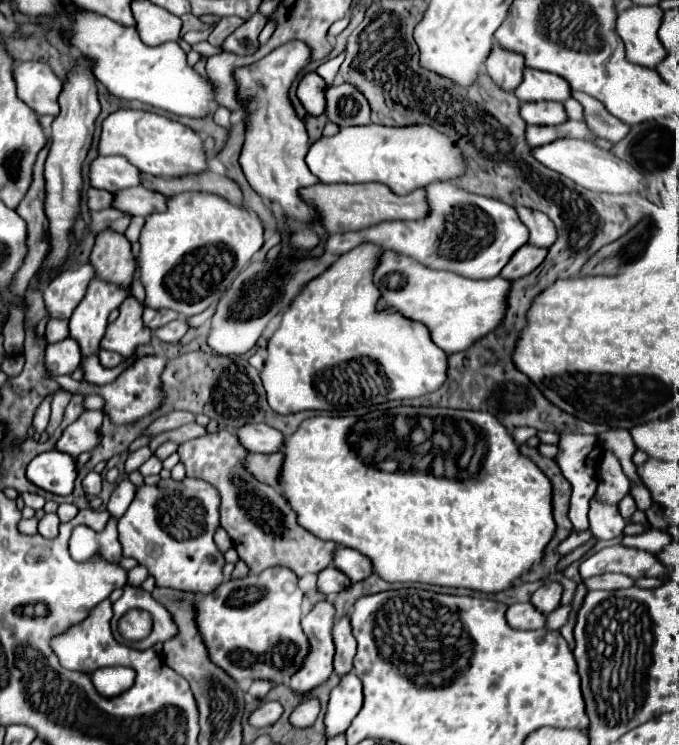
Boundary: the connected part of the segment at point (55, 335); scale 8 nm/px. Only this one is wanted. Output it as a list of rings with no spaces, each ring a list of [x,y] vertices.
[[[50,318],[50,326],[48,326],[48,332],[46,332],[46,338],[48,338],[48,344],[68,338],[68,320]]]

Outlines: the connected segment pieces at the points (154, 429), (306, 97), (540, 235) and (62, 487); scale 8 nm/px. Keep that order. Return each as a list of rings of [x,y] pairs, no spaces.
[[[174,410],[174,412],[168,412],[166,416],[160,416],[158,420],[154,420],[146,434],[162,434],[166,430],[174,430],[174,428],[180,428],[182,424],[186,422],[192,422],[194,420],[194,414],[192,412],[186,412],[186,410]]]
[[[308,72],[302,76],[296,96],[312,116],[320,116],[324,112],[324,80],[316,72]]]
[[[516,206],[516,212],[520,216],[520,220],[526,224],[526,228],[530,230],[530,244],[532,246],[542,246],[542,248],[550,248],[552,242],[556,240],[556,228],[554,224],[536,210],[528,210],[524,206]]]
[[[58,450],[38,454],[26,468],[26,478],[34,486],[58,496],[72,494],[76,474],[76,462],[72,456]]]

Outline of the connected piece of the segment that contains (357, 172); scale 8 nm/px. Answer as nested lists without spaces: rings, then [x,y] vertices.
[[[350,126],[336,136],[320,138],[308,150],[308,168],[324,184],[380,182],[394,194],[410,194],[432,182],[452,182],[466,174],[462,150],[432,126]]]

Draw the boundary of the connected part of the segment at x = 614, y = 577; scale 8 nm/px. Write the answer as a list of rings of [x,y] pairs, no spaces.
[[[602,574],[596,578],[586,578],[582,582],[588,590],[618,590],[618,588],[634,586],[634,580],[622,574]]]

